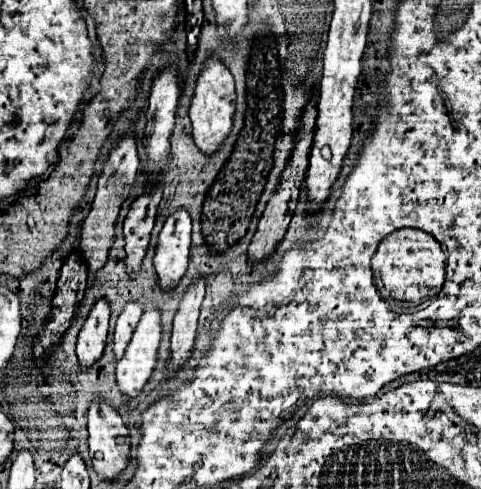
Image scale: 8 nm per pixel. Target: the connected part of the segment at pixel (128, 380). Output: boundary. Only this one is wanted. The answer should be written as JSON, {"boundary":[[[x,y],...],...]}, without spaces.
{"boundary":[[[148,305],[124,357],[116,363],[116,385],[126,397],[138,397],[148,383],[158,359],[160,335],[160,311]]]}

